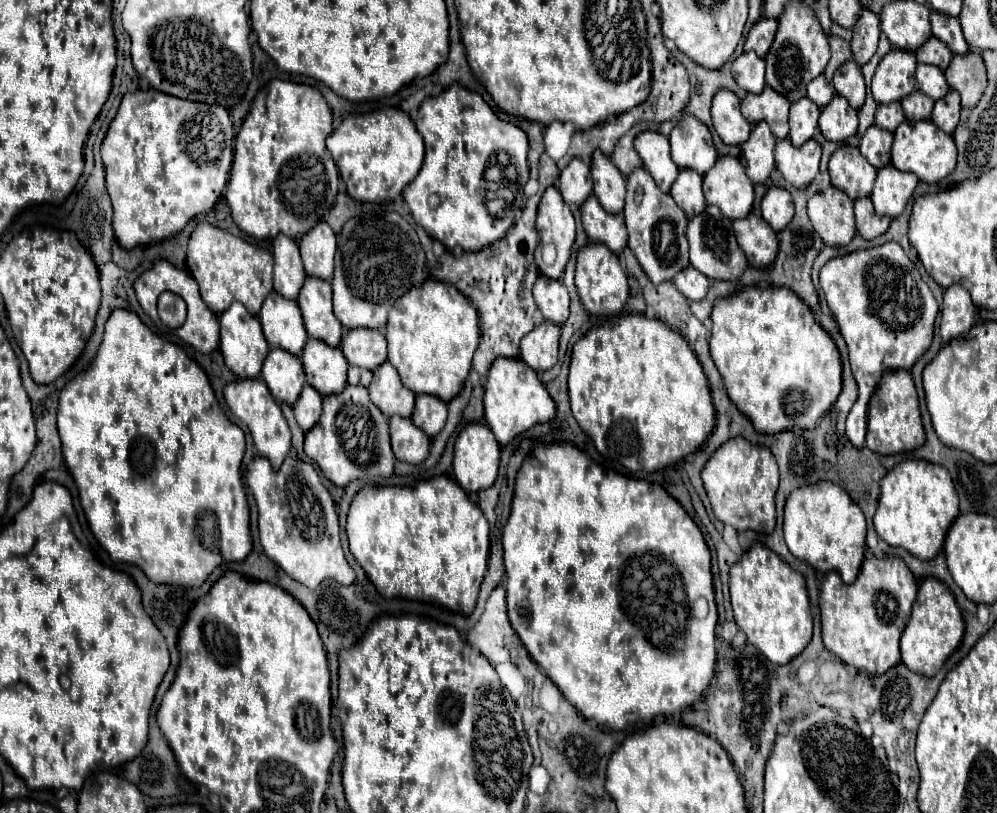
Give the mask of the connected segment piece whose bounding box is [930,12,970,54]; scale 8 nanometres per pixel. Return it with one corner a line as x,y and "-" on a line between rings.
932,12
930,20
932,20
932,32
934,32
934,36
940,38
944,44
948,44
948,48
954,54
966,54
970,50
970,46
964,40
960,22
956,18

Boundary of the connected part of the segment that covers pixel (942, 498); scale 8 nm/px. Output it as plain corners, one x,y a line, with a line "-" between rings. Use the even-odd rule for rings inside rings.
904,460
896,464
880,482
874,530
888,544
904,548
920,560
932,560
942,550
946,532
958,514
958,496
948,470
924,460

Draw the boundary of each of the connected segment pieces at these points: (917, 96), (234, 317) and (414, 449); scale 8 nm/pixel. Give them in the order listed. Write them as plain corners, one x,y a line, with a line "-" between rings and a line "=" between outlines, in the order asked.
916,90
902,100
902,108
904,108
906,120
930,120
934,100
=
236,302
228,310
224,310
218,316
218,320
220,320
220,350
222,350
226,366
242,380
256,378
262,370
262,362
264,362
266,354
270,352
268,342
264,340
264,332
260,328
260,320
250,316
240,302
=
392,416
390,436
392,436
392,450
396,460
408,464
420,464
428,458
430,438
424,436
424,432
420,432
420,428
416,428
410,418

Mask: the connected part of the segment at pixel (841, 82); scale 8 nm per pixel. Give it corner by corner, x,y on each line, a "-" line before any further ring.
848,60
844,62
836,74
834,74
834,88
840,96
844,96
852,108
860,108
864,104
864,98
866,98
866,84
864,84
864,78
862,78
862,72
860,72
860,66
854,62
854,60

